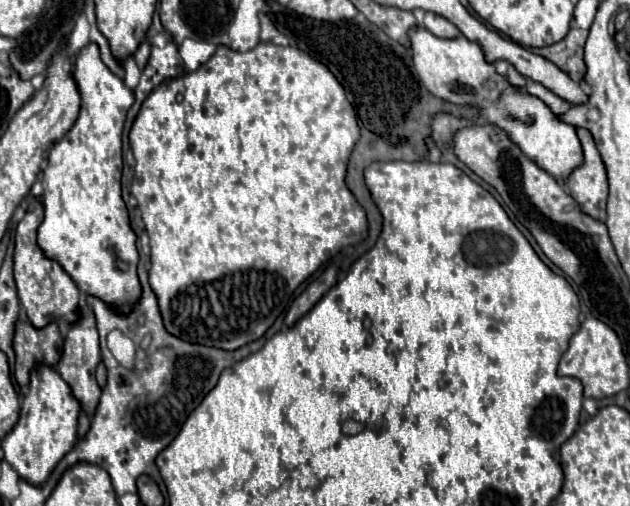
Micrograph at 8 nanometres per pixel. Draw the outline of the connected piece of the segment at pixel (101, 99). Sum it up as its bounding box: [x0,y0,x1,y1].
[38,44,142,316]

